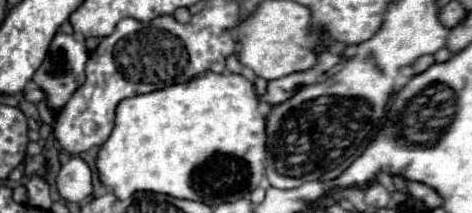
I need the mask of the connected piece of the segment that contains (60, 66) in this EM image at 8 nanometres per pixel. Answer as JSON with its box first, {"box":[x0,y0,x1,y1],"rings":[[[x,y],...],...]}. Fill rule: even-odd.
{"box":[33,33,87,111],"rings":[[[65,33],[55,35],[45,61],[33,75],[33,81],[45,91],[53,109],[59,111],[79,83],[83,83],[87,57],[87,47],[79,37]]]}

